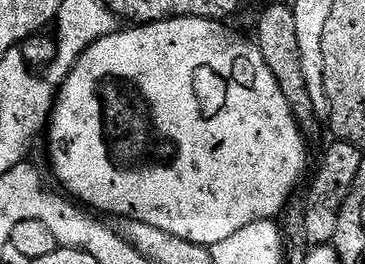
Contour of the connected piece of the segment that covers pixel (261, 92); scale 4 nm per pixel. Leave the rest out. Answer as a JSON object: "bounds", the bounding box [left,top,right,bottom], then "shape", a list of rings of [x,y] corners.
{"bounds":[46,17,309,247],"shape":[[[197,17],[149,21],[135,27],[124,27],[128,29],[121,28],[85,51],[60,86],[46,126],[52,169],[73,198],[79,199],[85,206],[93,205],[88,206],[93,210],[113,213],[119,219],[150,223],[150,227],[158,227],[158,231],[170,231],[170,235],[178,235],[178,239],[209,247],[242,231],[242,227],[250,227],[250,223],[270,221],[283,214],[286,206],[293,200],[292,192],[308,165],[309,142],[292,114],[290,103],[286,103],[286,95],[282,95],[282,87],[278,87],[278,79],[274,79],[270,67],[266,67],[266,59],[262,59],[262,51],[256,46],[255,40],[248,38],[247,41],[234,30],[227,29],[228,27],[222,21]]]}

